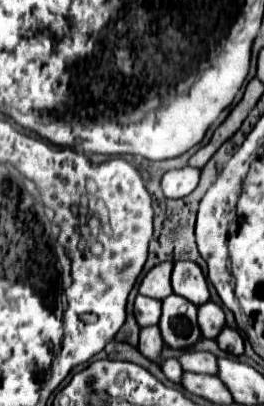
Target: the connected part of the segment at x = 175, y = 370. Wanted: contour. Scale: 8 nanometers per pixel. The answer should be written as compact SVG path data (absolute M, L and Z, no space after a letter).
M165 359L161 369L163 369L163 373L165 373L165 377L167 377L169 381L173 381L173 383L181 383L183 369L181 369L181 365L179 365L177 359Z

